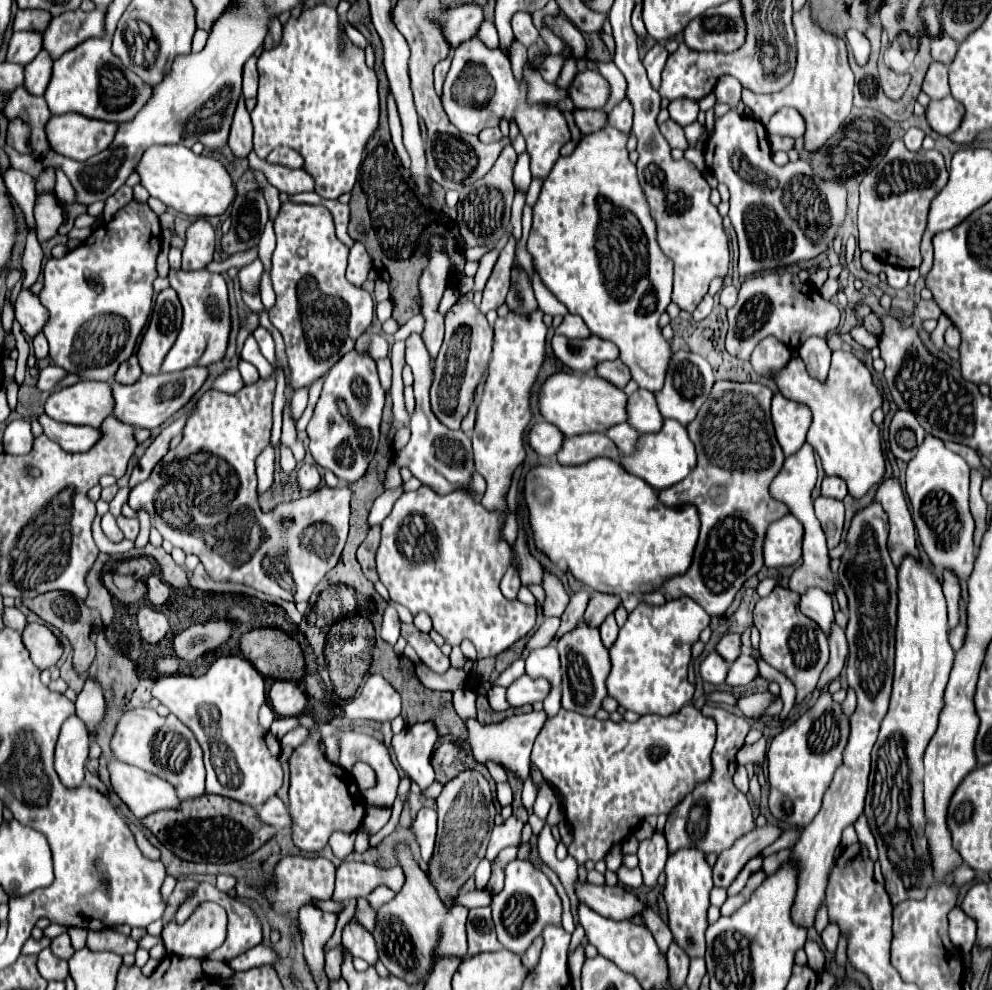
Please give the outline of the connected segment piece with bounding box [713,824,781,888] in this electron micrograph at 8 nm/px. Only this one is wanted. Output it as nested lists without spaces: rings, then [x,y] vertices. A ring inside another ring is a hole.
[[[771,824],[743,834],[731,848],[727,848],[719,854],[717,864],[713,866],[713,884],[717,888],[729,888],[729,884],[737,878],[737,874],[743,870],[743,866],[751,858],[761,854],[763,848],[767,848],[771,842],[775,842],[775,838],[779,834],[781,834],[781,830]]]

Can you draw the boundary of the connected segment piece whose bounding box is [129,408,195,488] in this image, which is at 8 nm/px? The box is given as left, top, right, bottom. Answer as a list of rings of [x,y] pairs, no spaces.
[[[191,408],[189,412],[185,412],[181,418],[173,420],[167,428],[163,428],[163,430],[159,432],[159,436],[153,438],[153,442],[149,444],[149,448],[147,448],[145,454],[141,456],[137,468],[133,468],[133,472],[131,472],[129,488],[133,488],[135,484],[139,484],[139,482],[143,482],[143,480],[149,478],[153,466],[155,466],[155,464],[157,464],[157,462],[159,462],[159,460],[169,452],[169,440],[171,440],[175,434],[179,434],[179,432],[183,430],[187,418],[189,418],[193,412],[195,412],[195,408]]]

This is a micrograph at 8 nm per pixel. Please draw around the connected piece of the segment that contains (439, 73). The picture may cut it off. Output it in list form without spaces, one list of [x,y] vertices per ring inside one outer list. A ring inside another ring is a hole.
[[[452,53],[445,60],[441,60],[434,68],[434,88],[436,92],[441,92],[441,86],[443,86],[443,76],[447,74],[447,68],[451,66]]]

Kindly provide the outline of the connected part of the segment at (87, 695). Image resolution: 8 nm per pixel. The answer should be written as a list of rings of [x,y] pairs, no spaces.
[[[87,680],[83,692],[75,700],[75,712],[87,724],[87,728],[91,732],[91,740],[95,740],[93,730],[99,724],[99,720],[103,718],[103,710],[105,710],[105,700],[103,700],[101,686],[95,680]]]

